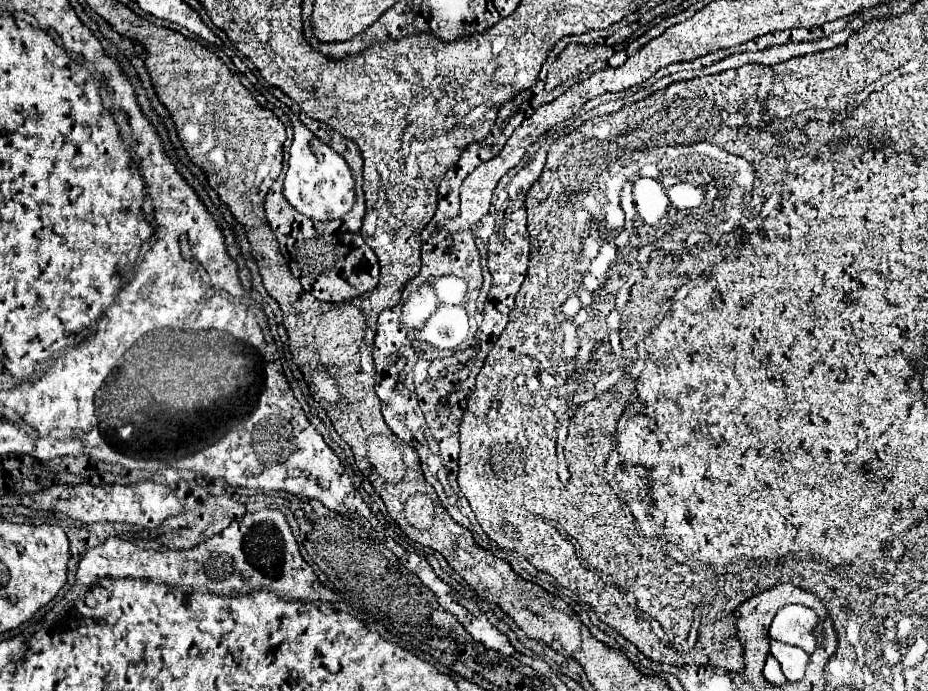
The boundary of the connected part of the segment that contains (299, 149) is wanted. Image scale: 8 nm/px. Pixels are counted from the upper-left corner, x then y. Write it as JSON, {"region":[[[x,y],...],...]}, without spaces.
{"region":[[[287,110],[287,116],[293,126],[293,144],[289,152],[289,170],[283,180],[283,196],[285,200],[307,218],[313,220],[337,220],[343,214],[347,214],[355,202],[355,190],[353,190],[353,176],[347,166],[347,162],[327,144],[323,144],[319,138],[315,138],[303,122]]]}

